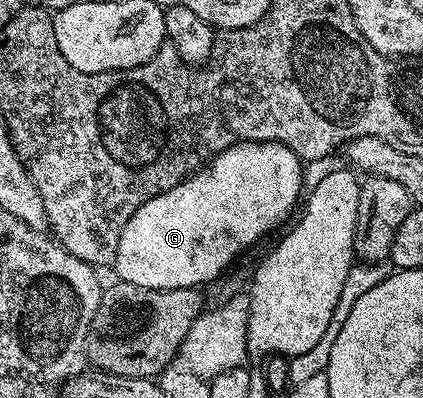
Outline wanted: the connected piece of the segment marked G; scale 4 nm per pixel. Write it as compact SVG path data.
M236 141L233 146L226 147L220 155L215 156L206 165L200 167L195 174L188 175L187 178L182 179L173 189L169 189L165 193L145 201L145 205L141 205L141 209L137 209L137 213L133 213L133 217L129 217L129 221L125 225L125 229L121 229L121 237L117 241L117 253L113 264L113 270L119 274L116 276L125 282L132 282L133 285L148 287L149 289L202 288L204 286L203 283L213 282L242 251L249 250L258 239L265 238L270 231L277 230L287 218L289 218L288 220L292 218L291 210L294 209L295 202L297 202L297 207L301 196L304 194L303 168L305 168L304 161L299 158L293 149L289 149L285 145L280 143L245 143Z

